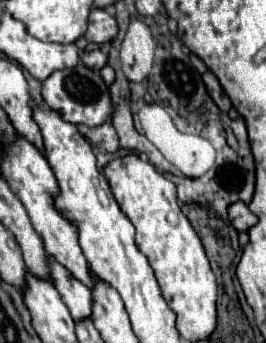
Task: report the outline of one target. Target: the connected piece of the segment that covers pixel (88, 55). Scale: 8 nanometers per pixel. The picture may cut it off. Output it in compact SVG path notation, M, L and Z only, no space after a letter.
M83 51L81 53L81 61L89 67L89 69L101 69L107 63L107 53L103 51Z

